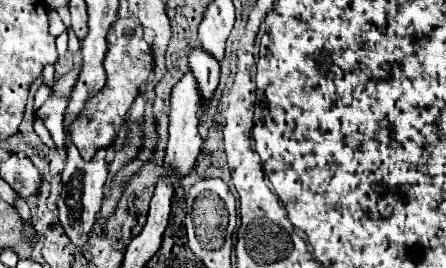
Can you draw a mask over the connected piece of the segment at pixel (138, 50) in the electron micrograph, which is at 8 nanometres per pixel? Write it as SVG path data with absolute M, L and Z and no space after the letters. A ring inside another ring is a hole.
M117 16L117 22L107 32L109 50L107 50L107 56L103 62L105 72L107 72L107 84L103 86L103 90L97 96L93 96L87 102L85 114L81 114L81 118L77 118L79 122L73 122L73 126L69 128L73 144L77 146L77 150L81 152L83 158L91 158L97 148L107 148L113 144L113 140L117 138L119 130L125 124L125 114L127 114L131 102L135 100L139 86L153 72L151 46L143 38L143 28L139 22L127 22L127 20L129 18Z

